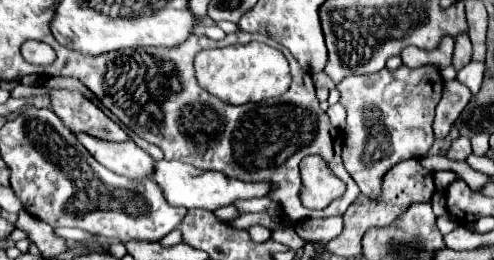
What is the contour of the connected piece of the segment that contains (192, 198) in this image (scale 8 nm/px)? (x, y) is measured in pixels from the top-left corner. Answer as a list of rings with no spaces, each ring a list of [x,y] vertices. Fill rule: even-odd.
[[[160,160],[156,162],[152,174],[148,176],[152,182],[156,182],[170,206],[184,206],[184,208],[202,208],[202,210],[216,210],[220,206],[230,206],[238,198],[252,198],[252,196],[266,196],[270,190],[270,184],[262,182],[242,182],[228,178],[218,172],[198,170],[194,166],[182,164],[182,162],[168,162]]]

